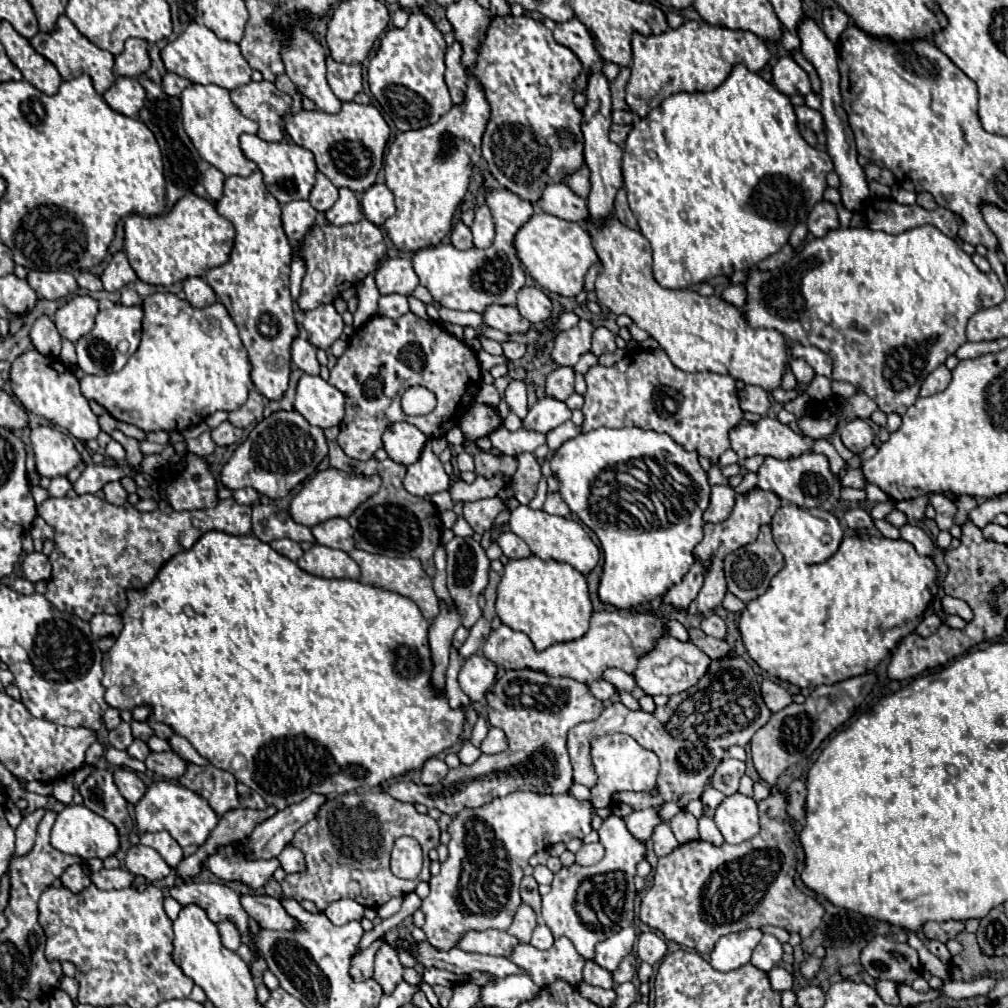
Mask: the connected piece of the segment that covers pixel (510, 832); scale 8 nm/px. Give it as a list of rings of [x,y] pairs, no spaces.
[[[515,790],[503,798],[493,798],[489,804],[483,804],[479,808],[463,808],[461,812],[457,812],[447,828],[451,836],[449,858],[441,864],[441,872],[429,880],[431,892],[421,904],[421,910],[425,914],[423,932],[427,934],[427,940],[439,950],[449,950],[457,944],[457,938],[465,930],[507,930],[521,904],[519,882],[523,878],[527,860],[545,846],[557,842],[567,844],[567,840],[571,838],[585,838],[591,832],[591,816],[591,802],[579,802],[571,794],[543,796],[521,790]]]

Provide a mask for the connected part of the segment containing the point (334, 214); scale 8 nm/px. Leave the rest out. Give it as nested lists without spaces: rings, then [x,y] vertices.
[[[339,188],[339,200],[325,212],[325,218],[335,226],[359,222],[363,214],[355,194],[349,188]]]

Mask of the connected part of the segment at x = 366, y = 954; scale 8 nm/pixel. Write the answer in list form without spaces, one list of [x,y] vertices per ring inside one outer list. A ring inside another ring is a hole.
[[[377,938],[369,948],[361,950],[359,954],[353,956],[351,960],[351,968],[349,968],[349,974],[355,982],[361,982],[361,980],[369,980],[373,976],[373,958],[375,958],[375,952],[381,948],[383,944],[383,938]]]

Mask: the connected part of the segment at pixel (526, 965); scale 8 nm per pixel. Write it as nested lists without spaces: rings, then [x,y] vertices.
[[[563,938],[555,940],[549,950],[537,950],[531,944],[517,944],[507,958],[527,972],[539,988],[549,986],[549,982],[555,982],[557,978],[573,984],[579,984],[583,978],[581,970],[585,958],[581,958],[575,946]]]

